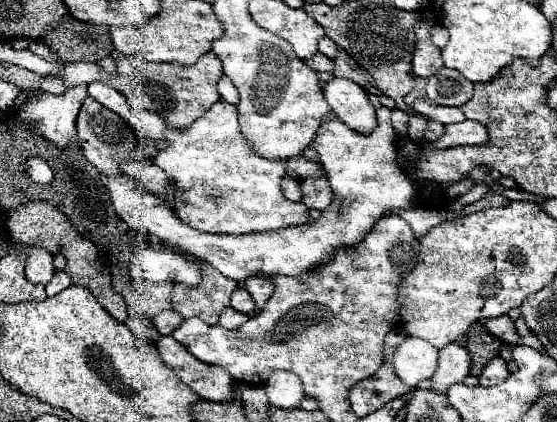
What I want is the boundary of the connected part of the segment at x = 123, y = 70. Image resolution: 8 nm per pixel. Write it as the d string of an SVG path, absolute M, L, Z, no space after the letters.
M214 52L204 54L196 64L154 64L146 60L138 60L132 56L124 56L116 60L116 76L112 76L112 88L120 90L134 106L138 102L140 108L148 112L156 112L164 118L170 128L188 128L196 118L204 116L206 110L220 100L216 90L218 80L222 78L222 62Z

